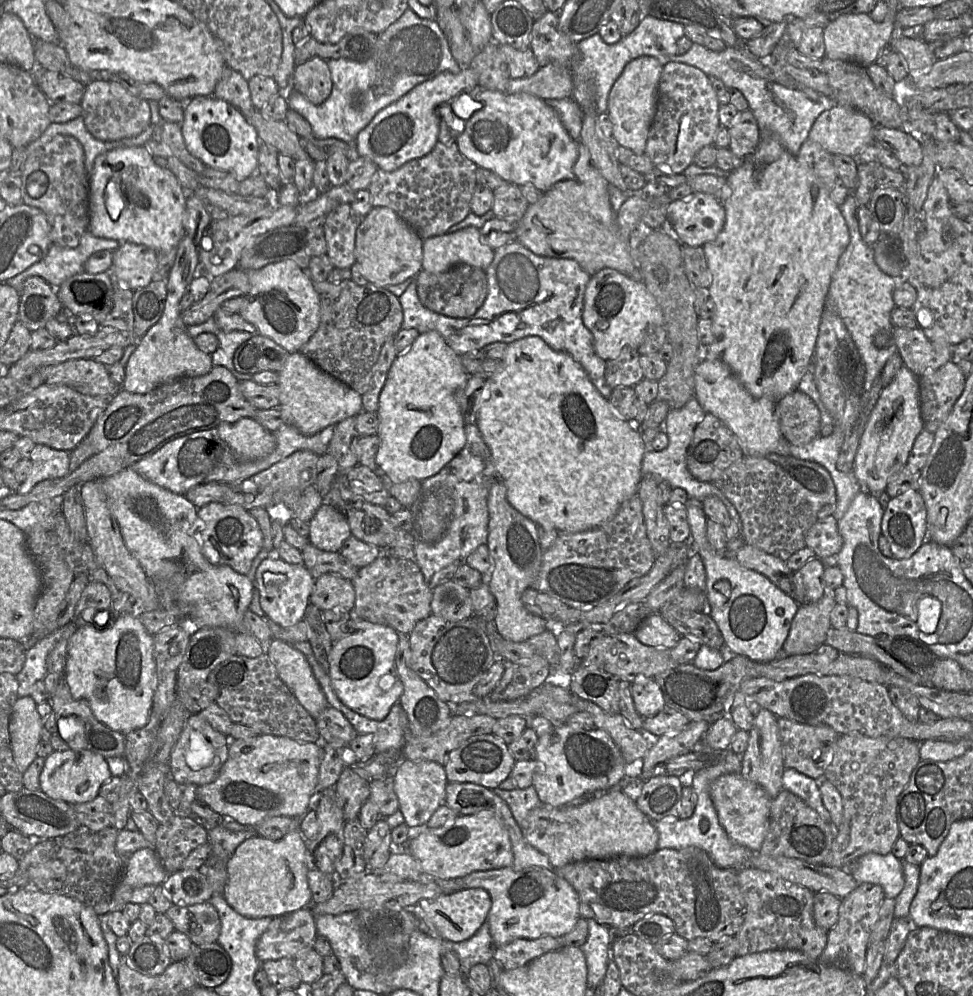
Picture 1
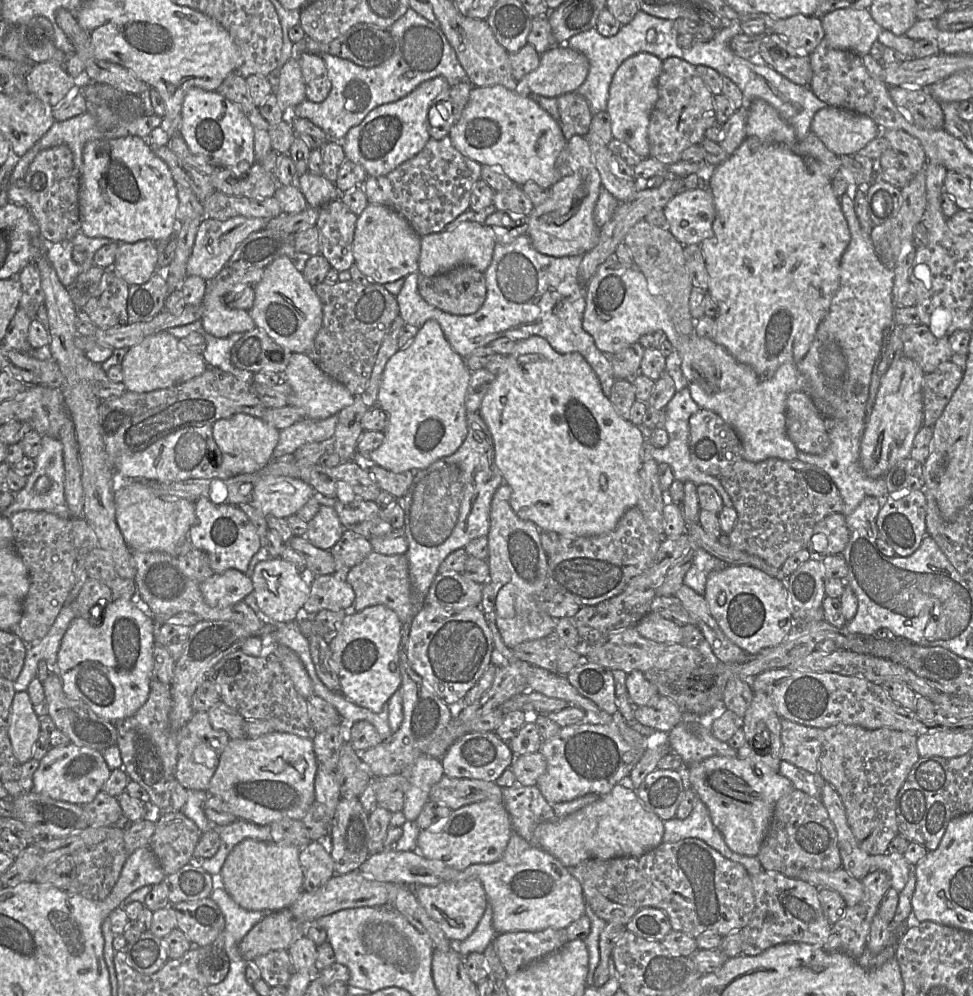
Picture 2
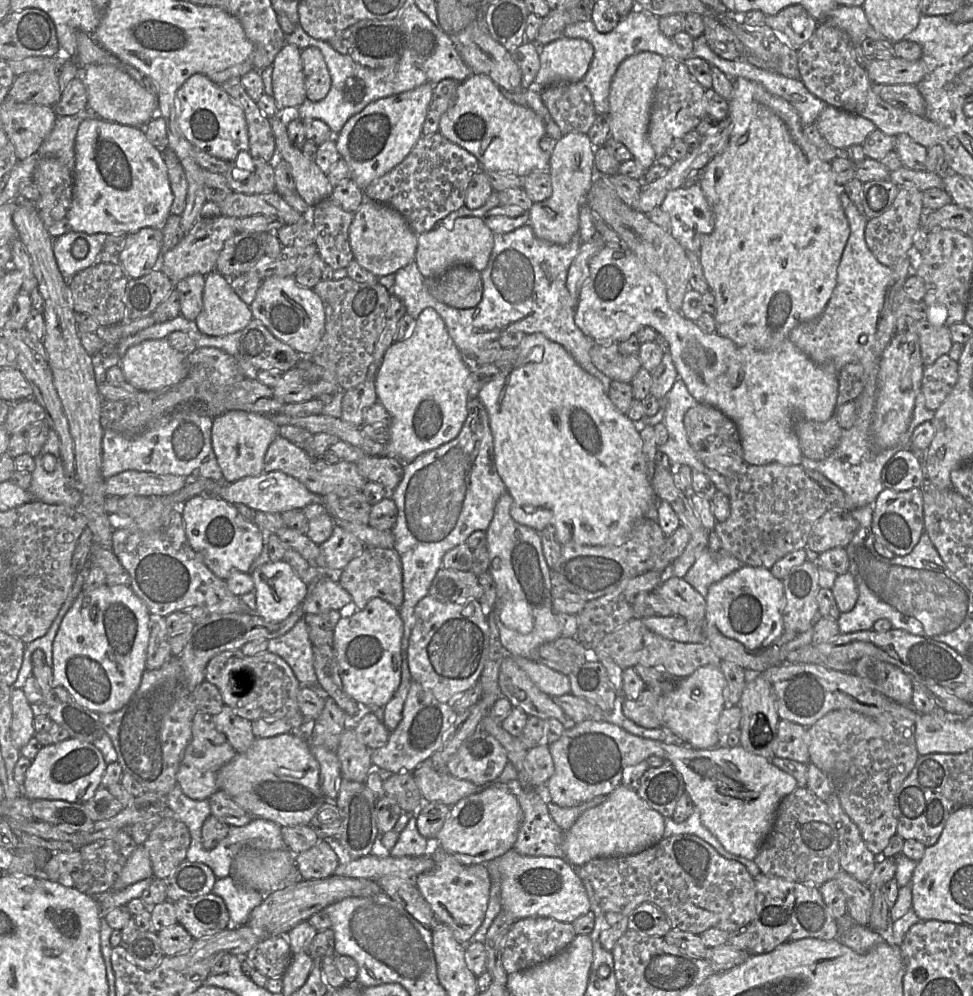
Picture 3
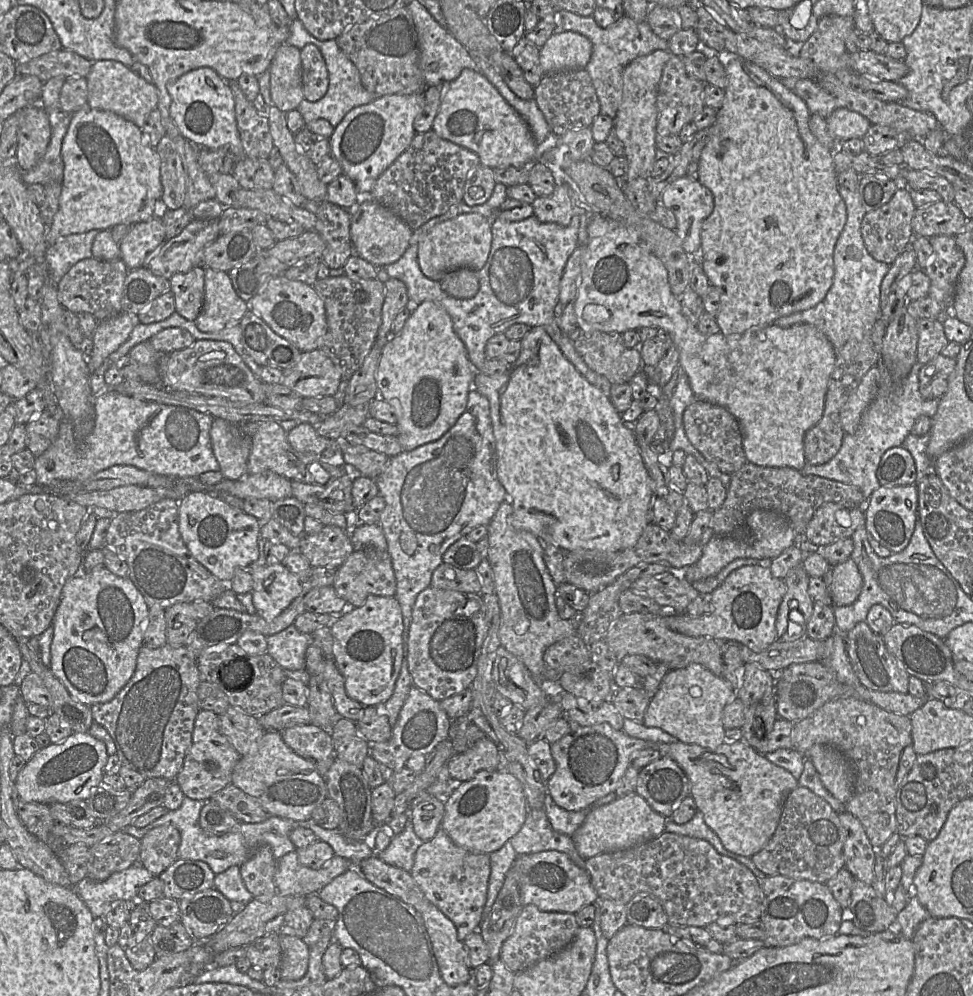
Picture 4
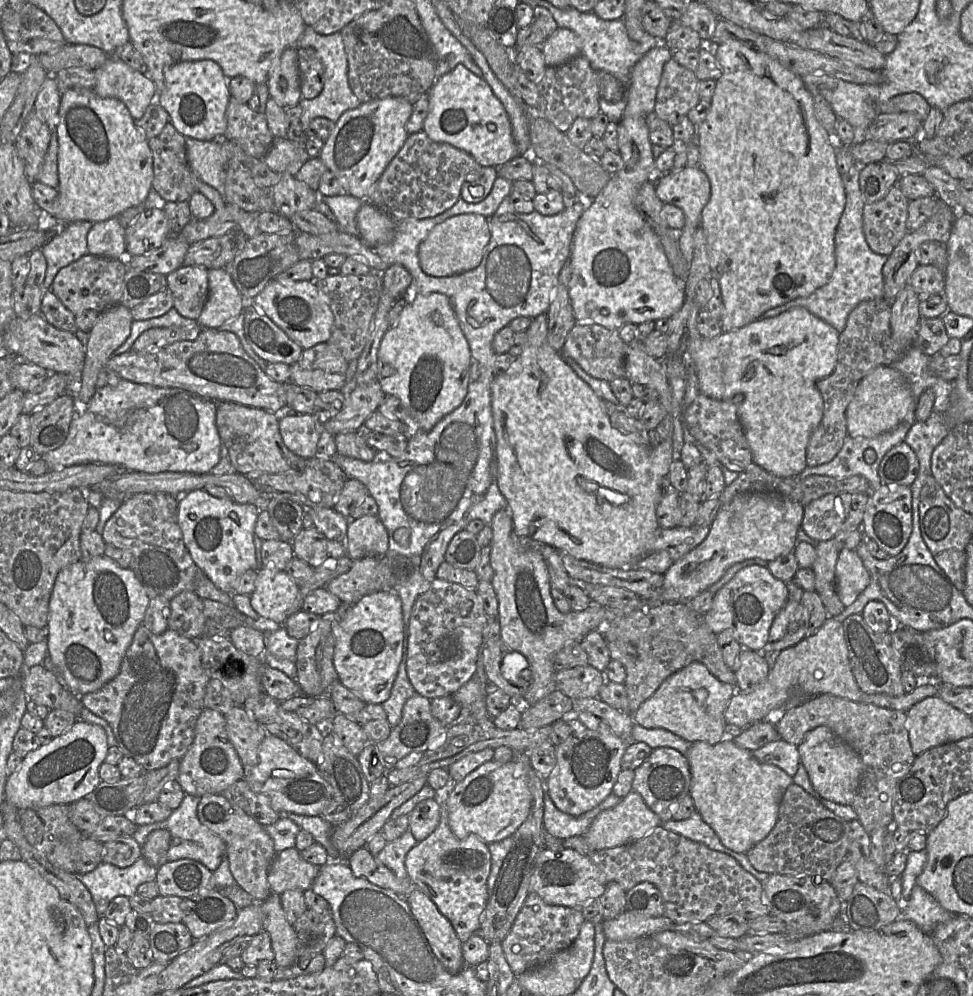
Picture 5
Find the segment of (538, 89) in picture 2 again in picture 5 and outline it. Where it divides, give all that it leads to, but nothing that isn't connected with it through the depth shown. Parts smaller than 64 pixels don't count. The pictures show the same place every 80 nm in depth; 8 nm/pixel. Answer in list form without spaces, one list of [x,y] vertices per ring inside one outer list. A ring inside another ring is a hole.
[[[558,28],[541,46],[547,67],[559,66],[581,54],[579,36],[566,28]]]

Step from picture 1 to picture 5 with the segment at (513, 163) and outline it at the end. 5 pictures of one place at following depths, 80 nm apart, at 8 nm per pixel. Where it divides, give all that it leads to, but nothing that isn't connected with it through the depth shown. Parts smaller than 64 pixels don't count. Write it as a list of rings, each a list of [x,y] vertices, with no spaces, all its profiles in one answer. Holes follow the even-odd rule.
[[[458,64],[435,81],[428,95],[429,112],[423,131],[431,140],[448,143],[467,152],[480,166],[495,167],[520,156],[509,116],[484,77]]]

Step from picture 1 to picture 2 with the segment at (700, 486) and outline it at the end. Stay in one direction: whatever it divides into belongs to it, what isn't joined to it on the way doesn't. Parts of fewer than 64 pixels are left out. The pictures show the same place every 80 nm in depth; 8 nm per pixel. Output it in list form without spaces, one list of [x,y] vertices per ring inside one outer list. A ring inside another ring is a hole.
[[[684,387],[677,391],[668,405],[665,407],[663,428],[666,430],[669,438],[668,444],[663,448],[651,447],[652,457],[657,464],[666,463],[670,466],[674,480],[678,480],[682,483],[686,481],[693,482],[696,486],[701,484],[709,484],[715,488],[719,493],[722,503],[726,507],[733,507],[732,500],[724,487],[722,486],[718,477],[710,476],[701,472],[692,462],[689,450],[689,419],[690,417],[698,412],[701,408],[692,399],[691,393],[688,387]]]

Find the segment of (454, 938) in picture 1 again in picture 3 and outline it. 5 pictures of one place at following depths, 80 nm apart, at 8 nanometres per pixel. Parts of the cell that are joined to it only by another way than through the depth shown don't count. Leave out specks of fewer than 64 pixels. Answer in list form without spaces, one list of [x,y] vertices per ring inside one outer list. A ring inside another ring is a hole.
[[[436,842],[430,854],[434,867],[415,879],[416,885],[429,903],[439,922],[448,925],[461,943],[469,943],[482,924],[490,899],[491,877],[485,864],[463,865]]]

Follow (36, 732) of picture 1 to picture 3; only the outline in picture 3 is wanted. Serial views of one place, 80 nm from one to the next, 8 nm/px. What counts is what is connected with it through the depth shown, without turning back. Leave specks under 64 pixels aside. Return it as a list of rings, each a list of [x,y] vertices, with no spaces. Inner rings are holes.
[[[12,686],[11,707],[11,737],[14,746],[20,750],[36,735],[33,725],[35,715],[21,688],[18,689]]]

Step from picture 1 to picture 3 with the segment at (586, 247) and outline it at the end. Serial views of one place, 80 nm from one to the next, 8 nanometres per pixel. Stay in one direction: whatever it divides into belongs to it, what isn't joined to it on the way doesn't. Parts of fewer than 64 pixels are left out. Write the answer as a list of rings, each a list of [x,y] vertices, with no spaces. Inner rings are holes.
[[[572,132],[562,135],[551,145],[550,176],[551,196],[533,203],[529,210],[530,221],[537,238],[559,245],[568,244],[579,233],[579,212],[586,201],[592,182],[596,177],[595,147],[587,134]]]

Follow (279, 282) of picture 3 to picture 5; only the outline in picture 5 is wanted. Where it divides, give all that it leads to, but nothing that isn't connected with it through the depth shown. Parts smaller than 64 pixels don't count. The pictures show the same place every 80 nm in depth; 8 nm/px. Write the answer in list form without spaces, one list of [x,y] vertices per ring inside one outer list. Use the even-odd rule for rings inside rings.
[[[273,279],[253,300],[259,311],[270,318],[303,349],[328,342],[331,337],[334,315],[326,296],[314,280],[278,281]]]

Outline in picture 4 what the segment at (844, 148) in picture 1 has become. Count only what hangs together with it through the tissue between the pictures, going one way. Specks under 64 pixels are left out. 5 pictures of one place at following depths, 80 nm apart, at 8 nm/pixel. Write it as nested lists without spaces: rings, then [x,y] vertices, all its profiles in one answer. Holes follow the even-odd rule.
[[[844,107],[837,108],[826,118],[830,133],[837,141],[863,138],[871,123],[858,112]]]

